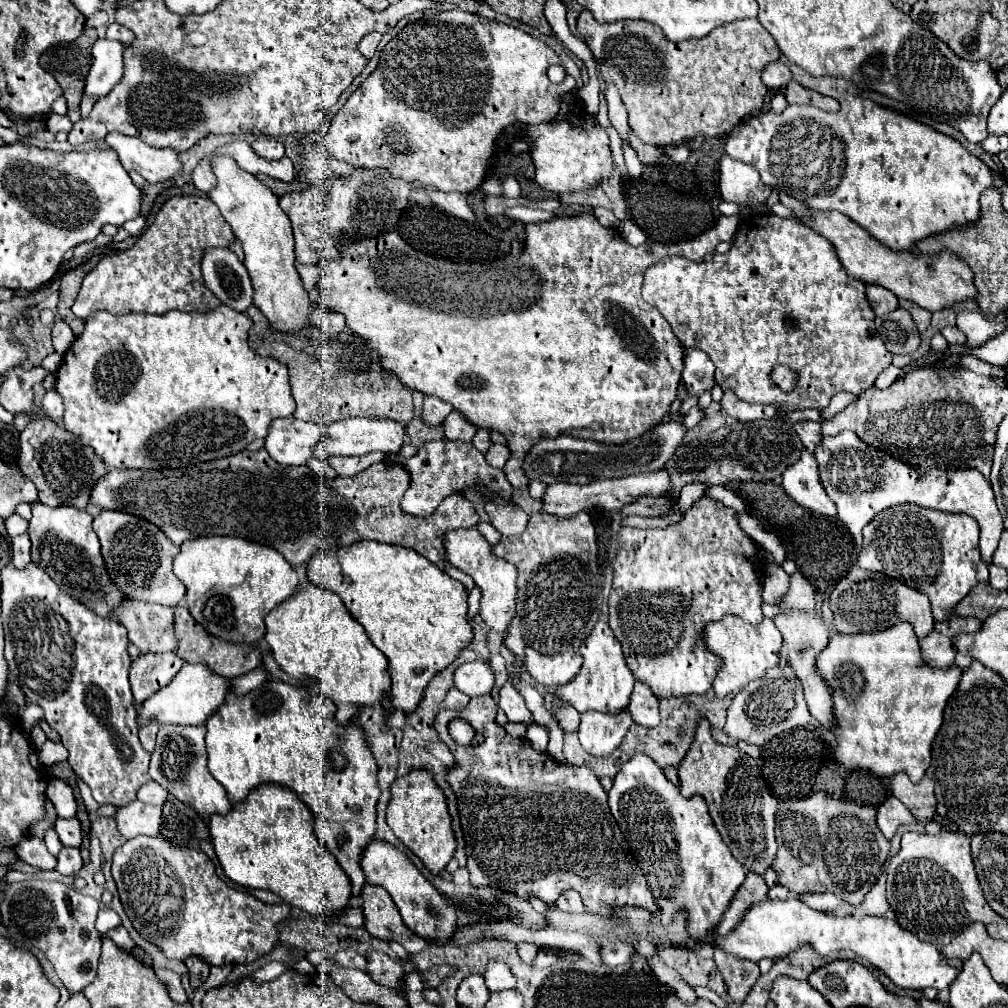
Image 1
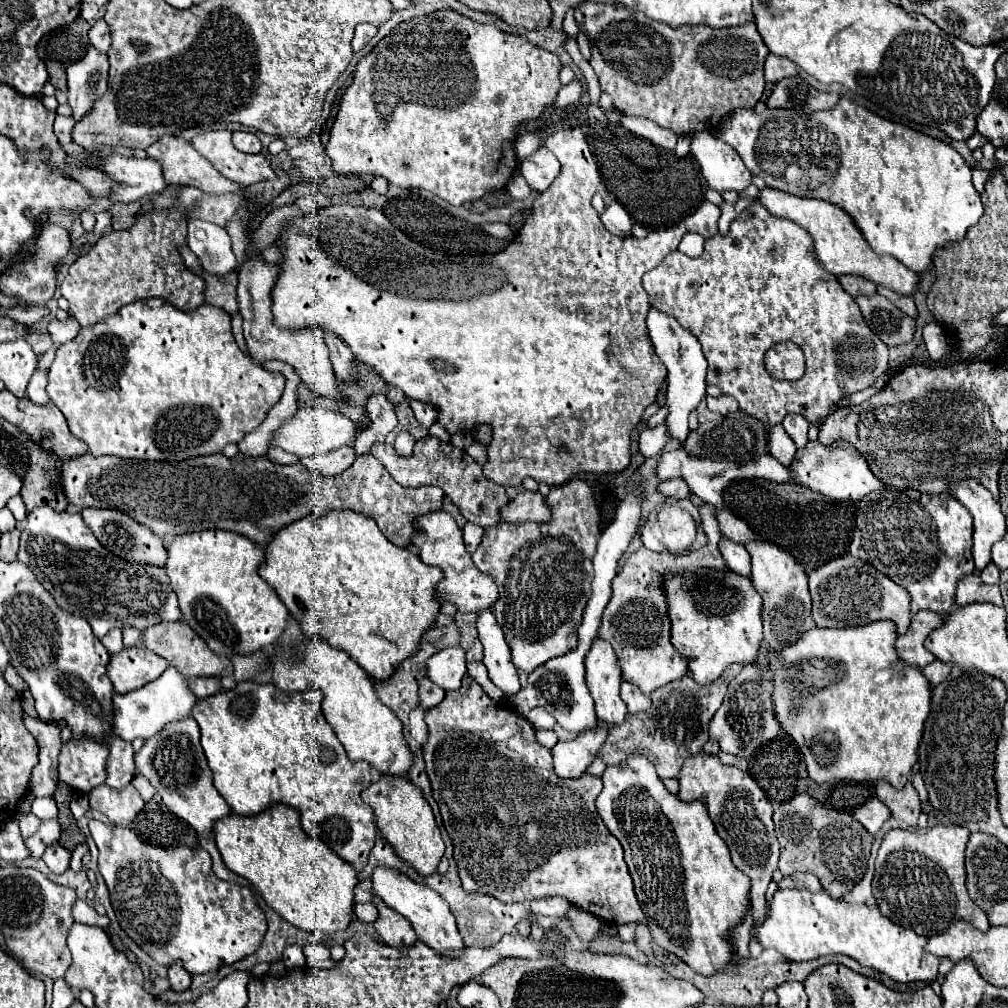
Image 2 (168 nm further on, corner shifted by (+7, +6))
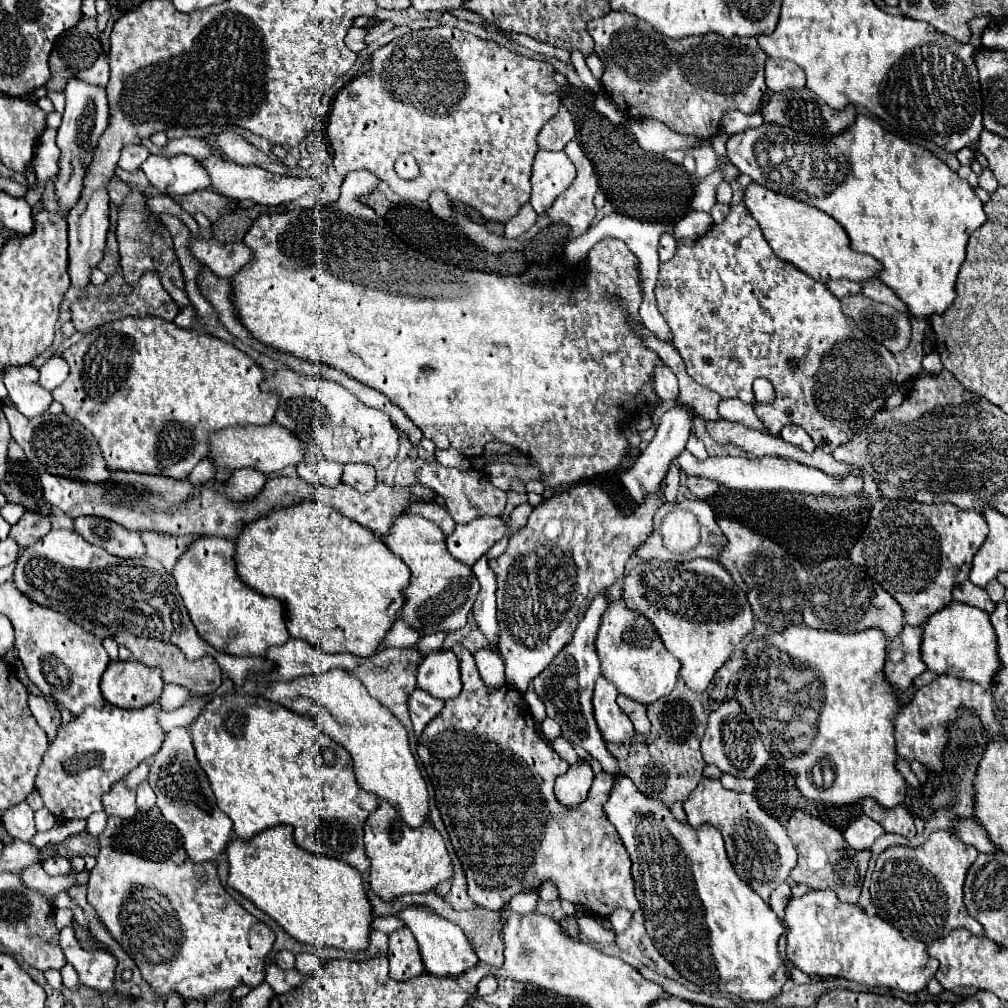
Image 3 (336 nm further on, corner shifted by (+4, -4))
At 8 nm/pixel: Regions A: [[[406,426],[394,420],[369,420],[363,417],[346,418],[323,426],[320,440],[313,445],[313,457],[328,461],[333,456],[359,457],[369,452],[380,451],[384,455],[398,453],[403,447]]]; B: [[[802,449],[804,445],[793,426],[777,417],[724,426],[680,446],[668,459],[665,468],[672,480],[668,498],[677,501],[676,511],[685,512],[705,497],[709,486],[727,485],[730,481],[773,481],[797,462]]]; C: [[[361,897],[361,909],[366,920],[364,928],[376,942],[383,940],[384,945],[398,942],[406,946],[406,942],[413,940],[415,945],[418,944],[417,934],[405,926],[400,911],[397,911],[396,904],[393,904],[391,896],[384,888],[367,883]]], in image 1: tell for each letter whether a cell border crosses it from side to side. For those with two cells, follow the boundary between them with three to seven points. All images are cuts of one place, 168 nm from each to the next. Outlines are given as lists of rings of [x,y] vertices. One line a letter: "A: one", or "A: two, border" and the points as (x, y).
A: one
B: two, border (709, 485), (698, 480), (689, 481), (680, 489), (677, 499)
C: one

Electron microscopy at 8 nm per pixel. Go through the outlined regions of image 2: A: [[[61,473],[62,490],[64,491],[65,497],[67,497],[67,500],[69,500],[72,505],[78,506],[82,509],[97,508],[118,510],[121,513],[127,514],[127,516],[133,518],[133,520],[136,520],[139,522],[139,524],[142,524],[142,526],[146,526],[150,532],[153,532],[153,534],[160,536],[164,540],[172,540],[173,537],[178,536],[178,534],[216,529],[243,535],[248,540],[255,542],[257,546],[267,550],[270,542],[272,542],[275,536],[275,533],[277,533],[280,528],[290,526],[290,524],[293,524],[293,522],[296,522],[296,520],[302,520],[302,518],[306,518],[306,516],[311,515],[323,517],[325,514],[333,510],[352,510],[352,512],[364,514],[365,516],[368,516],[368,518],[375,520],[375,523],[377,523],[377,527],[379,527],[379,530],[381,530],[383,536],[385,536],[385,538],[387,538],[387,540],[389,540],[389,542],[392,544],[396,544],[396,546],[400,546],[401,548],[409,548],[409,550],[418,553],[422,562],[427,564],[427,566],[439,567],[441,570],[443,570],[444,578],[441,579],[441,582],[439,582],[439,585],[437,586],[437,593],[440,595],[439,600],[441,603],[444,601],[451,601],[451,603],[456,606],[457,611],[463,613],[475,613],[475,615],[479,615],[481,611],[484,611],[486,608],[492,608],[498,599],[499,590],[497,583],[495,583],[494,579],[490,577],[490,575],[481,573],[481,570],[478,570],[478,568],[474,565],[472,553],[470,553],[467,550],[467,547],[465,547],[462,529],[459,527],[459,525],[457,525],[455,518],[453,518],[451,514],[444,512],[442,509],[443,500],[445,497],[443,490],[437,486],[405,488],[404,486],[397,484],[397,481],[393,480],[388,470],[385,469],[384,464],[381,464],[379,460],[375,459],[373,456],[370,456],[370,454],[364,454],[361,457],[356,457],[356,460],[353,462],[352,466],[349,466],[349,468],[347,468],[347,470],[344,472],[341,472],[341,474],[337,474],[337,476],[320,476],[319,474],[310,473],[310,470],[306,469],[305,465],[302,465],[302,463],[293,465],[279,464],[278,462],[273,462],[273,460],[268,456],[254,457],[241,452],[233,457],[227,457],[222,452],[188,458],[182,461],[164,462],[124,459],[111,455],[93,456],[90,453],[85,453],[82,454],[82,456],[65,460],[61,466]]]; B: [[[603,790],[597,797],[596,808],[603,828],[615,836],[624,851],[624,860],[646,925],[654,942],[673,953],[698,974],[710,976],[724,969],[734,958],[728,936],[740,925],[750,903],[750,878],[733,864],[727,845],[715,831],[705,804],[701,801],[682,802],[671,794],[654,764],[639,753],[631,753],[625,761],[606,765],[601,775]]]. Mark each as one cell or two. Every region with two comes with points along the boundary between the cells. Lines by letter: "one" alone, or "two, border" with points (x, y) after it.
A: two, border (441, 509), (424, 513), (413, 523), (414, 527), (411, 538), (418, 552)
B: one

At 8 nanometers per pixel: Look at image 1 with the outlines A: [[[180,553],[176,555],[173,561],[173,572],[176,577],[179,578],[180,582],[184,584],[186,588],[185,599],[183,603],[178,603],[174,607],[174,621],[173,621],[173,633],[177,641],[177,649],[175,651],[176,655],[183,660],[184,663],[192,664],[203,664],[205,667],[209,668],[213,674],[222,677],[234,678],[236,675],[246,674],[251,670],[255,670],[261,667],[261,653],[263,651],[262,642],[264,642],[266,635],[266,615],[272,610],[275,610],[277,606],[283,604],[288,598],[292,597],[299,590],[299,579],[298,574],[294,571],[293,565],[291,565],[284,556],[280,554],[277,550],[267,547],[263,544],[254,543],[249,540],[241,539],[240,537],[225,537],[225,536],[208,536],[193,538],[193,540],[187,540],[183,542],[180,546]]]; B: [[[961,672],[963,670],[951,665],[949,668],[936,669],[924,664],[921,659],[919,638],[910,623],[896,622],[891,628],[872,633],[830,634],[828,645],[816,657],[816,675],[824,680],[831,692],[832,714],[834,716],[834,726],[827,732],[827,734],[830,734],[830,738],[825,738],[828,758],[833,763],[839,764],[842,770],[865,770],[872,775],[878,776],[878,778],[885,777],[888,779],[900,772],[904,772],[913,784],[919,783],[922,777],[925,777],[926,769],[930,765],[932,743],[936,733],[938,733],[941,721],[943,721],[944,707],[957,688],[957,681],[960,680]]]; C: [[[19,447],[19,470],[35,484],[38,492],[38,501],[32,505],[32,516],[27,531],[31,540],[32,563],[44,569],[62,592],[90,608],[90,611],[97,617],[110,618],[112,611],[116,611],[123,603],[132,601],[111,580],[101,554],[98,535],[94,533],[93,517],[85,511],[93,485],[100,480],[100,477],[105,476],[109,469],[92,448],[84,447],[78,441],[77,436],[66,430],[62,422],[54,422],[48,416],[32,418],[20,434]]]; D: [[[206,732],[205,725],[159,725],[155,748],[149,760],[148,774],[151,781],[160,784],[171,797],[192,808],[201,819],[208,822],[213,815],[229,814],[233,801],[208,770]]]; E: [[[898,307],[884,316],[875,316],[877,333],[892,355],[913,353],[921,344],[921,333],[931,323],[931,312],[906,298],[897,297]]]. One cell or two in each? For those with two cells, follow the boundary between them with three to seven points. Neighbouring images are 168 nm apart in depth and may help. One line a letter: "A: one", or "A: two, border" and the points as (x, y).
A: two, border (184, 602), (191, 617), (209, 634), (225, 642), (259, 645)
B: one
C: two, border (38, 501), (51, 507), (71, 505), (84, 510)
D: one
E: two, border (898, 307), (902, 307), (909, 313), (916, 329), (920, 333)

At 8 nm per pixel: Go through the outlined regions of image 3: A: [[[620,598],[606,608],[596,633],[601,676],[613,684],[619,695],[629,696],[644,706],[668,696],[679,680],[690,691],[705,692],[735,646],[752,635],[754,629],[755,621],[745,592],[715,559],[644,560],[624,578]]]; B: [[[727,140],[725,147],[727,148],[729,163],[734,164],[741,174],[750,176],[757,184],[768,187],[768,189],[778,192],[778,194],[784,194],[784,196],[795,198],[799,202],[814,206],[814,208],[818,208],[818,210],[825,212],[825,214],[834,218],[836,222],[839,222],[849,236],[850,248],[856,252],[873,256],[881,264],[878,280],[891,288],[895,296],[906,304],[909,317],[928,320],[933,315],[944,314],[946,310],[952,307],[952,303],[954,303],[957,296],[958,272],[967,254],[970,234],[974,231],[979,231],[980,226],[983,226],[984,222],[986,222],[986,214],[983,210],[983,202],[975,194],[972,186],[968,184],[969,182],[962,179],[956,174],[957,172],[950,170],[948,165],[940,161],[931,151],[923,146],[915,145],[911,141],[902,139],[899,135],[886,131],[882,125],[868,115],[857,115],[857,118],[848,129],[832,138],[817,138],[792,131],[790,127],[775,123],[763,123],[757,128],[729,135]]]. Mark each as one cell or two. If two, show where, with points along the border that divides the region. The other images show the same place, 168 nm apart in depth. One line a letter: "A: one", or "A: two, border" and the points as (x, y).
A: two, border (621, 598), (628, 608), (639, 611), (651, 623), (663, 646), (679, 662), (680, 679)
B: one

